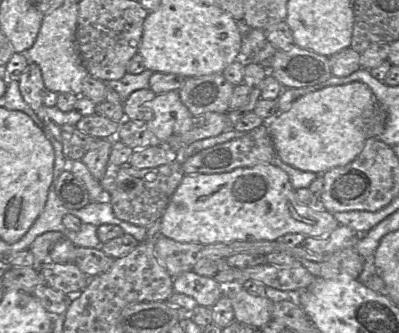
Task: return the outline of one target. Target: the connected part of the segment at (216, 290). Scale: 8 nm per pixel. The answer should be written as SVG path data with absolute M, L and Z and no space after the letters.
M186 271L173 279L173 291L193 297L200 306L212 307L232 284L223 286L216 280Z

